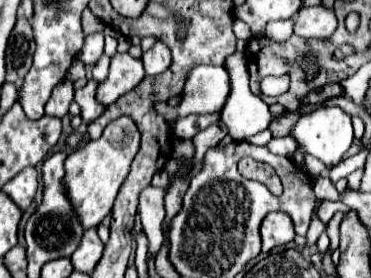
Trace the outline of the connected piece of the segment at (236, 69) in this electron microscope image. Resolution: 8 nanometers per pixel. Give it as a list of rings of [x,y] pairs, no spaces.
[[[235,51],[227,57],[225,67],[231,75],[231,95],[221,113],[221,121],[229,127],[233,139],[249,139],[259,131],[265,131],[277,115],[273,115],[263,99],[249,91],[247,79],[247,59],[243,53]]]

